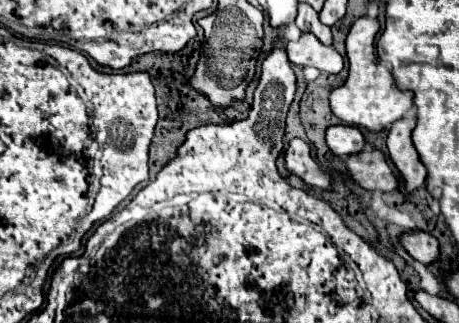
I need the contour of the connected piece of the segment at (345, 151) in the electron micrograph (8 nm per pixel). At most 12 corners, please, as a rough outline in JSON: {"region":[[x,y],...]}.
{"region":[[329,126],[325,142],[335,156],[357,154],[365,146],[361,130]]}

